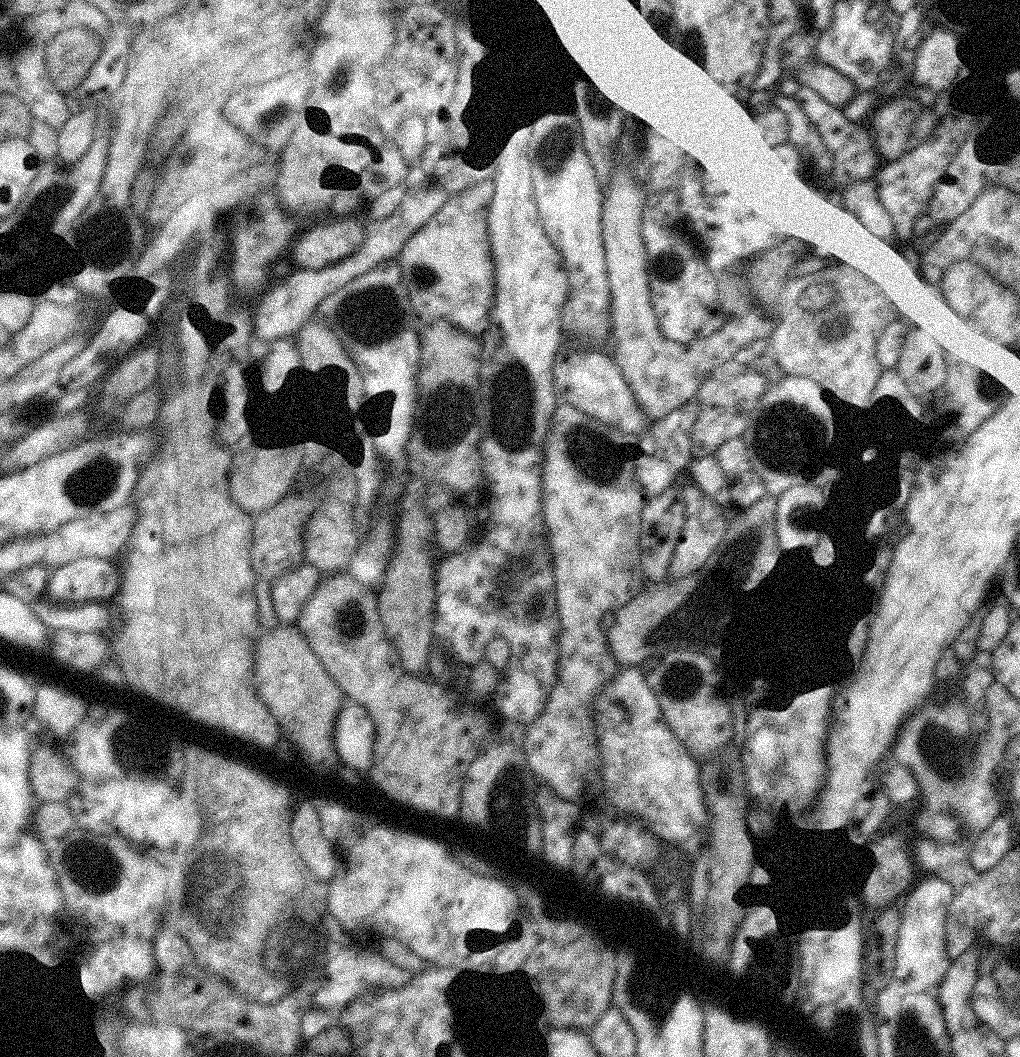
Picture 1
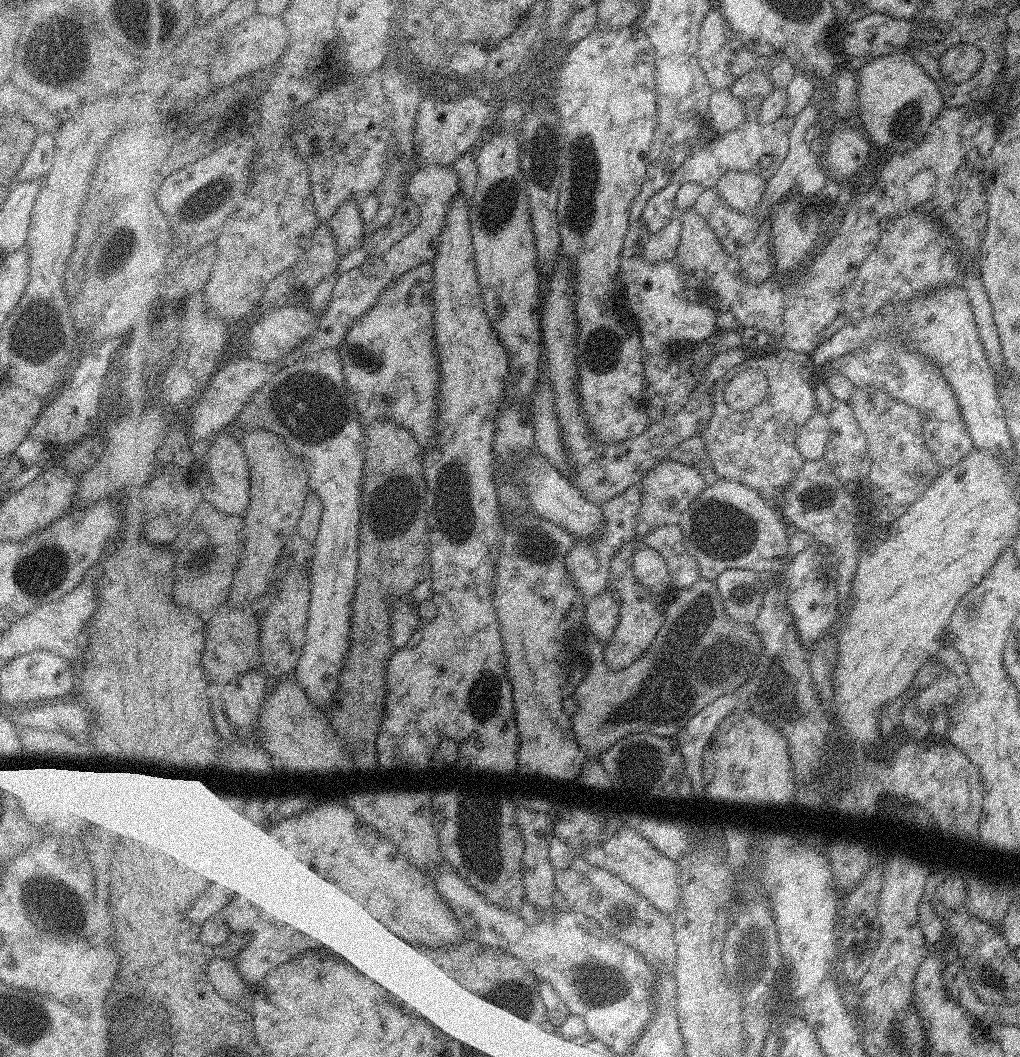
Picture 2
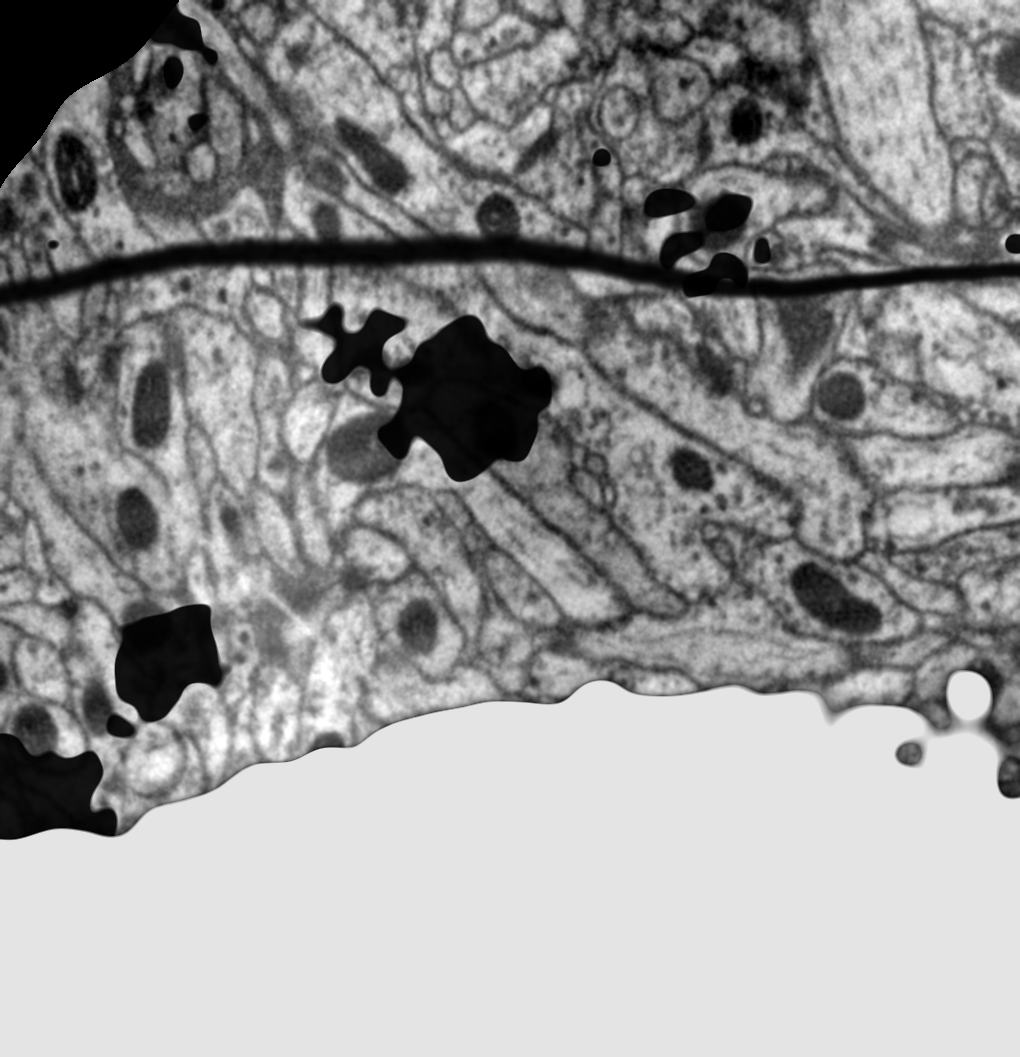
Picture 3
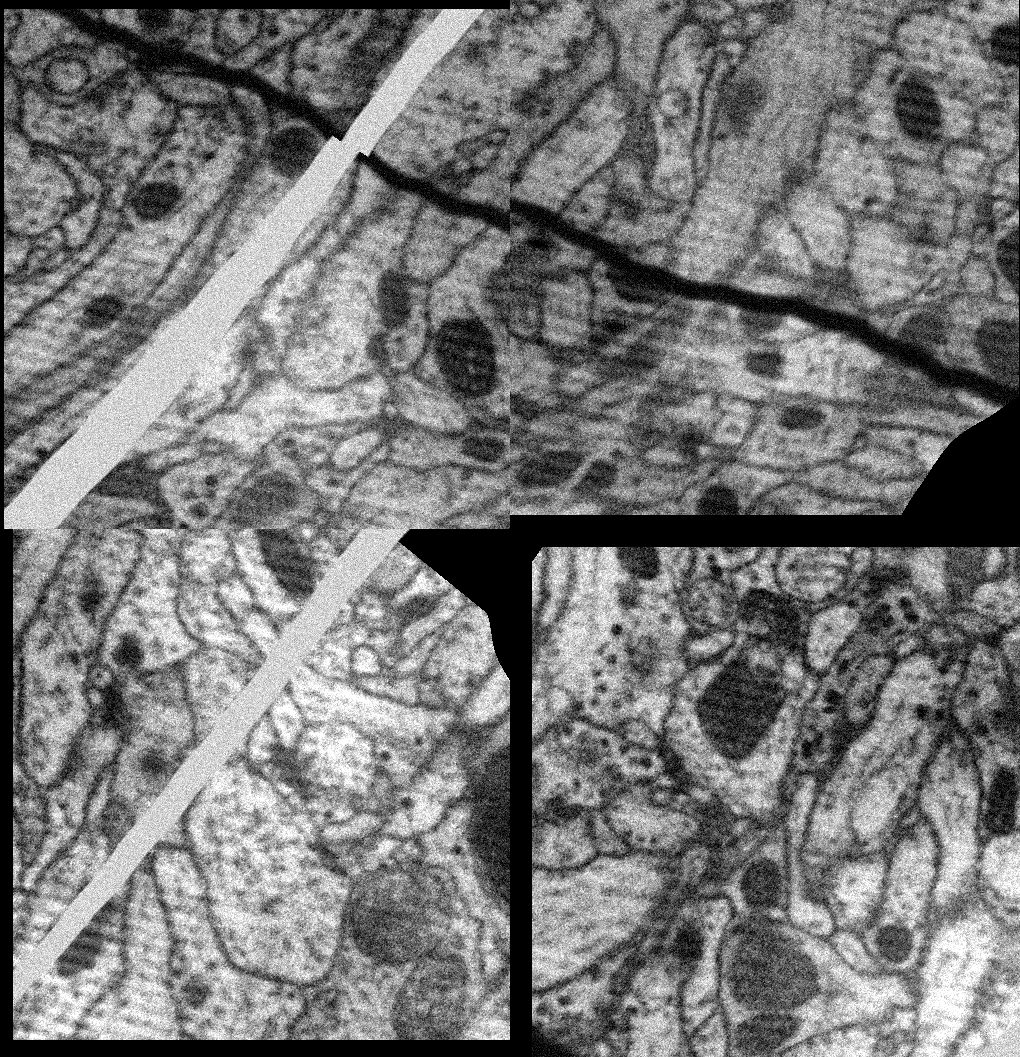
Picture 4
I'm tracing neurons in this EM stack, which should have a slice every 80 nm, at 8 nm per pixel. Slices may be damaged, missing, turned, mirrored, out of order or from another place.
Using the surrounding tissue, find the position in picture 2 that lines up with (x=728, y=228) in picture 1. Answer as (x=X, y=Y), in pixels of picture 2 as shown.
(x=658, y=310)

